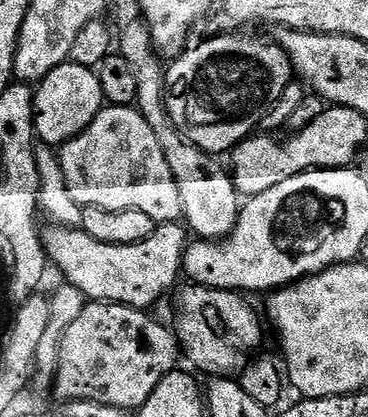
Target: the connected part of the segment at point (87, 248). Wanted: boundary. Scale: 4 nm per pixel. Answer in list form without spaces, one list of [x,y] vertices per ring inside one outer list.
[[[163,223],[141,243],[110,245],[97,243],[82,227],[61,229],[51,227],[42,234],[43,249],[47,260],[63,272],[65,279],[91,303],[128,305],[134,309],[150,310],[154,301],[159,301],[183,273],[183,256],[189,244],[189,233],[182,224]]]

